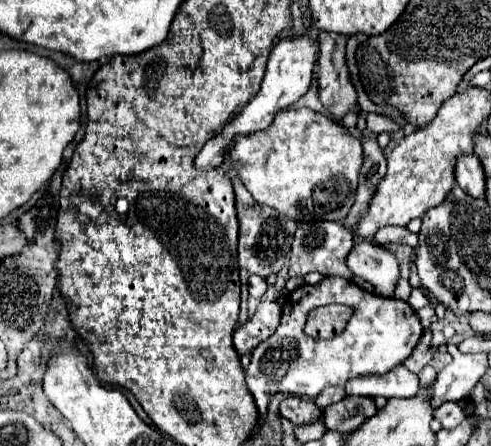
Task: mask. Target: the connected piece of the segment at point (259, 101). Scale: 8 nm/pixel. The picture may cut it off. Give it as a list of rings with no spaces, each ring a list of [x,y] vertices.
[[[305,35],[305,37],[289,37],[289,39],[281,39],[269,57],[269,63],[259,93],[243,107],[241,113],[237,113],[219,135],[215,135],[213,139],[209,139],[205,143],[205,147],[199,151],[197,159],[195,159],[195,167],[199,169],[213,169],[213,167],[221,167],[225,153],[231,149],[235,135],[239,133],[253,133],[259,129],[267,129],[275,115],[283,109],[289,109],[293,103],[297,103],[309,89],[311,79],[313,79],[313,61],[315,61],[315,53],[317,53],[317,45]]]

